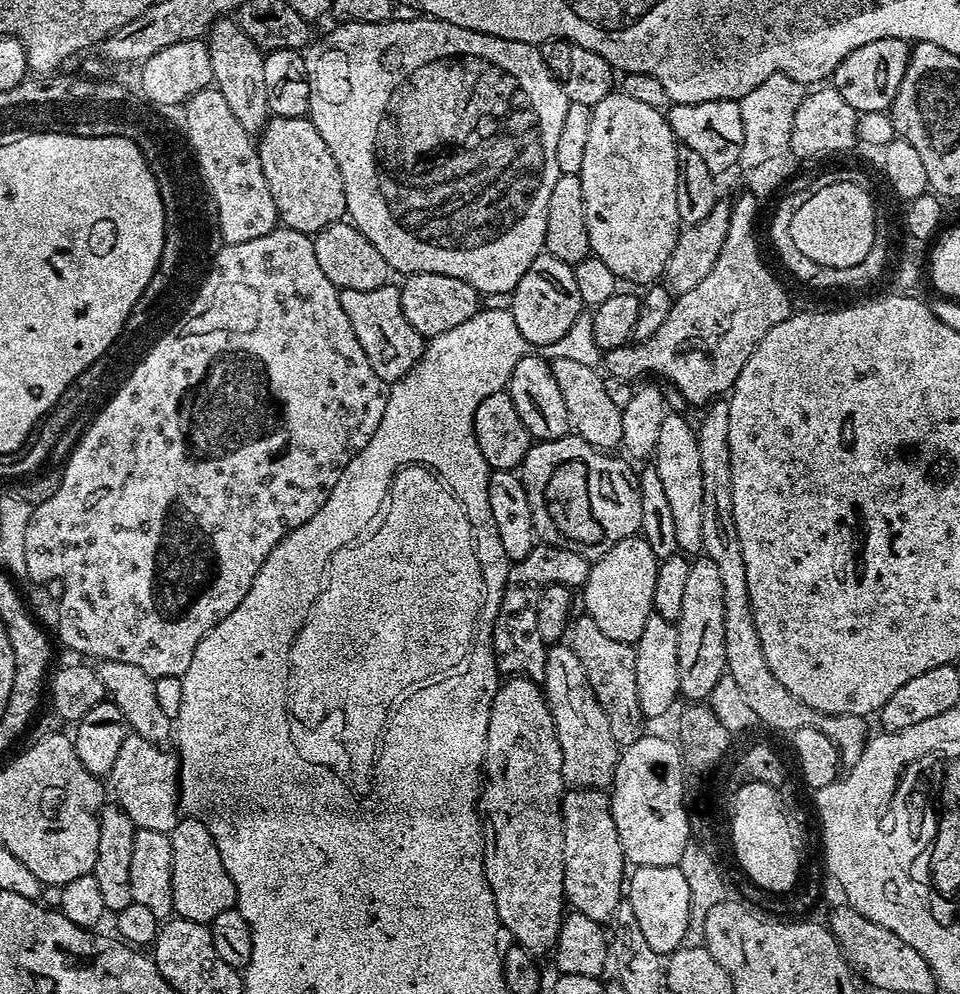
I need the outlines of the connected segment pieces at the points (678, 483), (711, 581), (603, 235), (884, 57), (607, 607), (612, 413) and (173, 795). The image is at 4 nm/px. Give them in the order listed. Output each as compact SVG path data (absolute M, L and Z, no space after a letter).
M670 414L666 422L662 422L658 434L658 446L654 453L654 466L658 470L658 478L662 478L666 499L670 501L670 511L674 518L674 535L678 537L677 549L684 554L703 553L702 458L698 454L696 428L688 425L680 414Z
M697 555L688 565L678 630L678 686L688 702L707 701L718 678L726 675L726 622L722 606L722 573L709 556Z
M614 90L602 102L592 105L590 135L582 162L580 181L586 206L586 234L590 238L591 255L606 263L621 281L647 286L663 277L666 262L678 242L682 227L678 218L678 194L682 191L676 157L676 135L668 125L667 115L654 106L645 106L635 98Z
M878 38L878 42L866 42L866 46L858 46L858 50L850 50L850 54L846 54L846 58L842 58L842 62L838 62L838 66L833 70L830 77L831 87L838 90L838 94L842 94L842 98L846 98L846 102L850 102L850 106L858 114L866 112L885 112L887 113L892 107L894 98L898 94L898 86L902 86L902 78L906 74L906 66L908 65L908 54L910 51L909 41L902 38Z
M637 534L630 538L622 538L618 546L606 550L606 554L602 554L600 559L589 567L588 580L582 589L583 611L590 618L594 618L594 623L610 638L633 646L638 642L638 638L642 638L642 630L654 614L652 603L654 602L654 578L657 563L658 557L654 554L654 550L650 550L650 542L646 542L643 535Z
M567 358L551 361L551 366L562 398L566 401L569 429L598 450L615 449L622 436L621 412L620 408L611 401L601 373L596 368Z
M135 734L128 735L122 742L122 750L118 750L118 758L110 773L110 792L116 795L113 796L115 803L130 814L130 822L137 828L171 833L178 819L180 762L177 753L168 750Z

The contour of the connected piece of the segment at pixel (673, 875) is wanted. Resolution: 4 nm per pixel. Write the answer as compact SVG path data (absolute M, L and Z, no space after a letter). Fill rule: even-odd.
M679 866L637 867L633 872L636 873L633 876L631 873L626 880L626 902L630 906L634 906L634 915L638 918L646 943L658 953L671 954L684 944L684 939L686 938L691 910L689 883L686 882L686 877Z

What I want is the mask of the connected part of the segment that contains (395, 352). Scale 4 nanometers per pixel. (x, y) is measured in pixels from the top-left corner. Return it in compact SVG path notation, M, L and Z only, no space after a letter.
M383 284L378 286L378 290L346 290L339 289L340 301L342 302L342 310L346 310L346 318L350 318L350 326L354 326L354 335L357 336L362 350L366 350L366 358L370 358L370 366L374 366L374 374L378 374L378 378L382 378L385 382L395 382L403 378L406 373L412 369L413 366L420 361L420 355L424 352L426 343L425 337L418 334L418 330L414 330L414 326L410 326L410 322L406 322L406 314L402 314L402 302L400 301L400 290L395 289L394 286Z

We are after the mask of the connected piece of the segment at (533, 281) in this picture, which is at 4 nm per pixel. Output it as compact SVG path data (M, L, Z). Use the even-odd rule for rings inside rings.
M546 251L530 262L530 270L522 274L518 286L510 294L510 300L514 322L518 322L518 330L522 330L522 338L526 338L529 346L557 342L586 308L578 292L573 265L554 258Z

